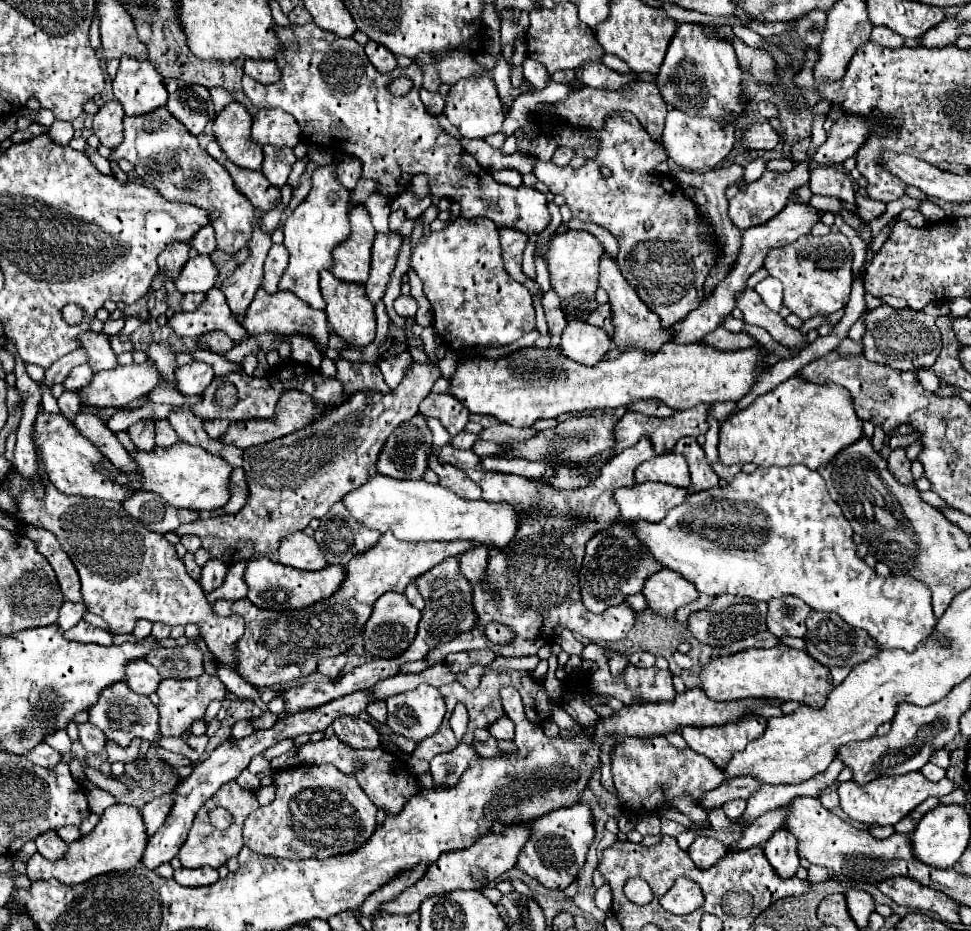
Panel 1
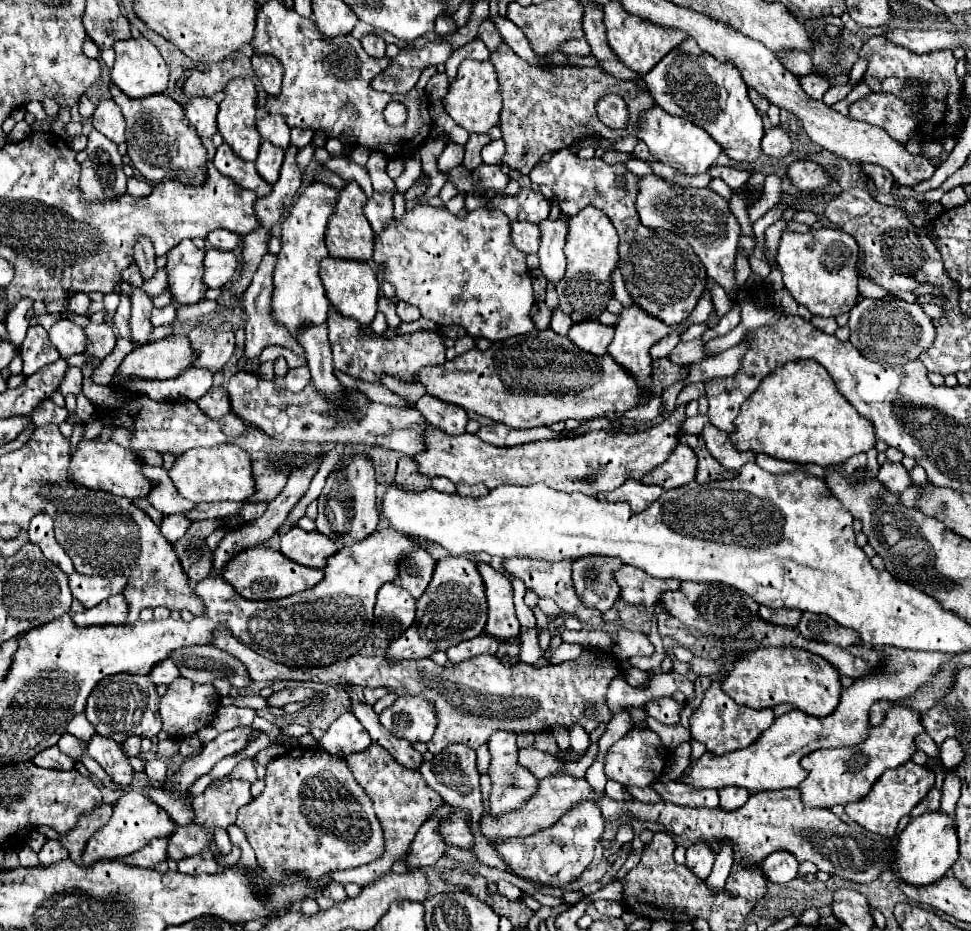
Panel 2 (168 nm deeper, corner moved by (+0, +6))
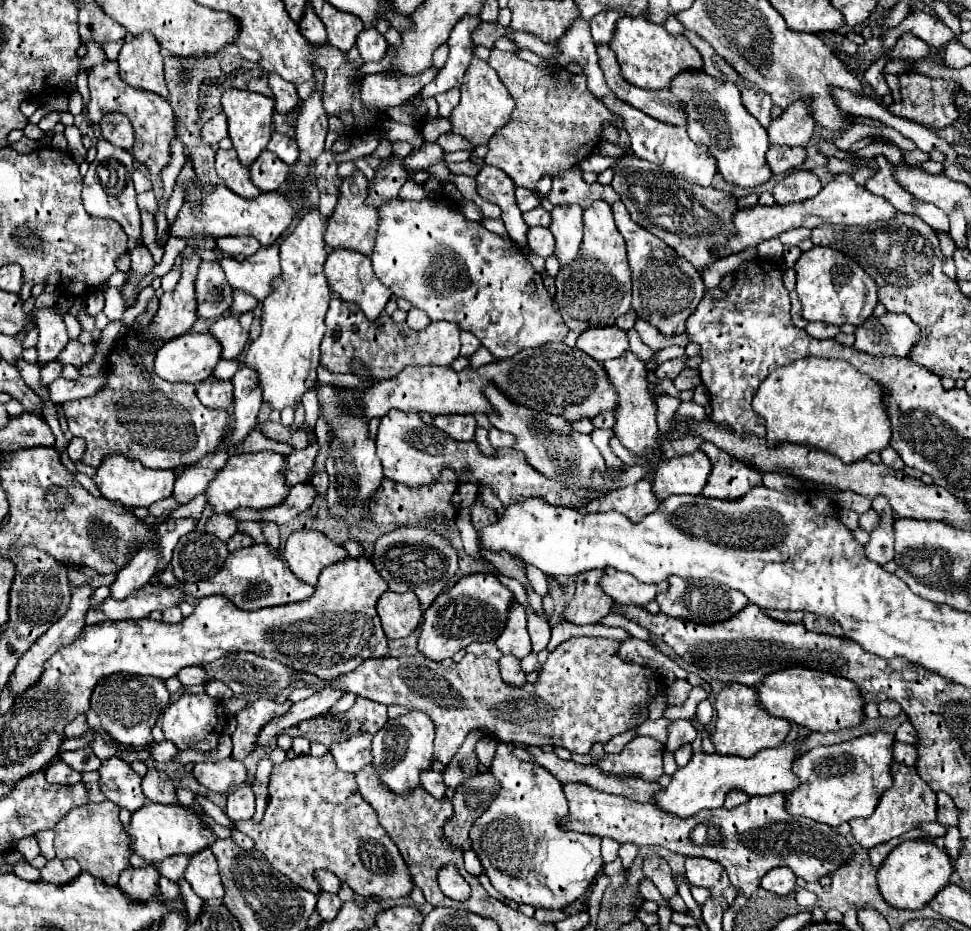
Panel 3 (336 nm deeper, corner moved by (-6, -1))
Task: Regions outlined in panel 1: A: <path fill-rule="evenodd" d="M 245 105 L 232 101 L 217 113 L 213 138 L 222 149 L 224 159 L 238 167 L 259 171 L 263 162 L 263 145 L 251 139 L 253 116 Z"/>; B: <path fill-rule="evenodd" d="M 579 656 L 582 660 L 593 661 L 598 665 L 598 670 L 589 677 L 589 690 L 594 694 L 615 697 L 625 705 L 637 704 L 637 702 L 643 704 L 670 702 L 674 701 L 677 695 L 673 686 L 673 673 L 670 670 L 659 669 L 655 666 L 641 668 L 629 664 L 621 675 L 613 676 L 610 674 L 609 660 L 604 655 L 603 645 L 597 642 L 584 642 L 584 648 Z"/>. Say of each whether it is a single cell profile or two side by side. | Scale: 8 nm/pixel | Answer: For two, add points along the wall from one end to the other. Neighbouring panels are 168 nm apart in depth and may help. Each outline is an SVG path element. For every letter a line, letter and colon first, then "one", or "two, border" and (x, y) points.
A: one
B: one

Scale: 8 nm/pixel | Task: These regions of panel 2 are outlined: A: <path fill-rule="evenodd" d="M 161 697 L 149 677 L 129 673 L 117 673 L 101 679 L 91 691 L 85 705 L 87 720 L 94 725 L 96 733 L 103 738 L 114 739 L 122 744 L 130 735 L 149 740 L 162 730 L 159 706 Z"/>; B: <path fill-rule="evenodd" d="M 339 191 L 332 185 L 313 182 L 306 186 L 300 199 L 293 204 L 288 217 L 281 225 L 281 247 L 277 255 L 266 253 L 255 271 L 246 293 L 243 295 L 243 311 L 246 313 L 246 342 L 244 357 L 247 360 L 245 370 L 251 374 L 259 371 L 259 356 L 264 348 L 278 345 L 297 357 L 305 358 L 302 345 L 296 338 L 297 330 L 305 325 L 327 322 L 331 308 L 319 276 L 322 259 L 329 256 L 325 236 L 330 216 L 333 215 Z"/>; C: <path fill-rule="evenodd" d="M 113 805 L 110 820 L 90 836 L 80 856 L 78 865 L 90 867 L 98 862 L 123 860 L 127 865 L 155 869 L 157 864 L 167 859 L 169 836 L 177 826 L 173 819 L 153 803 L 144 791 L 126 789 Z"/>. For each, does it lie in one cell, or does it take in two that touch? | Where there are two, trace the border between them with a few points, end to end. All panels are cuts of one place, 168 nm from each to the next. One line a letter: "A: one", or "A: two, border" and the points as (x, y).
A: one
B: two, border (277, 254), (272, 274), (271, 315), (295, 337)
C: two, border (167, 839), (165, 837), (154, 838), (146, 846), (127, 854), (122, 859)

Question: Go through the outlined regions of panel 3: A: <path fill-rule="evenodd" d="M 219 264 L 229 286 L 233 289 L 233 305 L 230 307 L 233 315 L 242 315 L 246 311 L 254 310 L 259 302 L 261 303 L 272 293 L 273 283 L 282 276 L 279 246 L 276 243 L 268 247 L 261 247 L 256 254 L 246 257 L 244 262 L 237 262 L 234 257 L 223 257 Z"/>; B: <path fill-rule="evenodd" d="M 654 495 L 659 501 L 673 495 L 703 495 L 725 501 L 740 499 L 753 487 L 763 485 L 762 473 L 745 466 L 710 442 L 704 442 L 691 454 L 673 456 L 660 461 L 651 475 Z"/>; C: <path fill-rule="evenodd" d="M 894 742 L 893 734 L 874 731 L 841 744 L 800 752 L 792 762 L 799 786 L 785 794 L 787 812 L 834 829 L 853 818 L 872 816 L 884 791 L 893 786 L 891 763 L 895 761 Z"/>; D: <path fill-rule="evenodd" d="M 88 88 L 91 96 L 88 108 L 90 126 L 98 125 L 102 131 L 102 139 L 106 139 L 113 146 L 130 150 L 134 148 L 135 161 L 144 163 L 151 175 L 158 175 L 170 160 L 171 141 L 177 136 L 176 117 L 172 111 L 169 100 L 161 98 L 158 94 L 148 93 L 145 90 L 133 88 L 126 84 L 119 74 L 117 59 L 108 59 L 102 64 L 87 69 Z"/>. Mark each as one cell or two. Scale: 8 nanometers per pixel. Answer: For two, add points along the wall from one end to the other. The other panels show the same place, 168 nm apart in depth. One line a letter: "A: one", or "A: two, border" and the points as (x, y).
A: two, border (233, 291), (237, 288), (241, 289), (259, 301)
B: two, border (699, 448), (711, 463), (711, 472), (700, 492), (701, 494)
C: one
D: two, border (99, 123), (101, 117), (107, 111), (114, 110), (122, 113), (132, 126), (134, 147)

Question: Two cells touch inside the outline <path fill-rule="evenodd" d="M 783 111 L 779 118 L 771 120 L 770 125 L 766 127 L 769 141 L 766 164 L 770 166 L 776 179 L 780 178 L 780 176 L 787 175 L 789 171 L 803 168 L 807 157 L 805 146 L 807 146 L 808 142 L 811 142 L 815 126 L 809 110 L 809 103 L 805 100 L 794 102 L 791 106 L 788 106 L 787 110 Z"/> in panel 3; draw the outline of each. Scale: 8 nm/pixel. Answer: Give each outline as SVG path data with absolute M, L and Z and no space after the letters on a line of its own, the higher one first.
M796 101L766 127L769 146L805 147L814 133L814 120L807 101Z
M769 146L768 153L766 153L766 164L770 166L774 178L778 179L780 176L787 175L789 171L803 168L806 157L806 147Z

